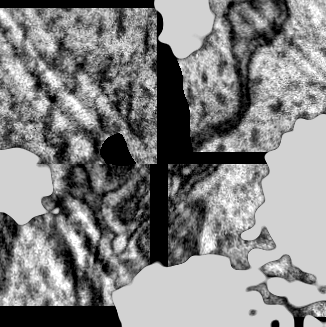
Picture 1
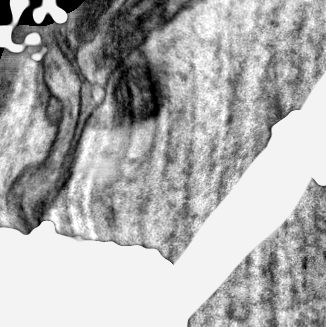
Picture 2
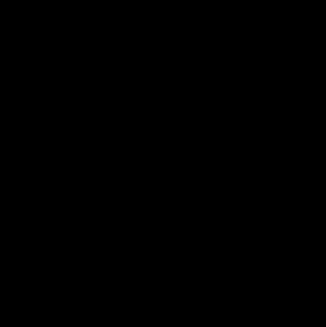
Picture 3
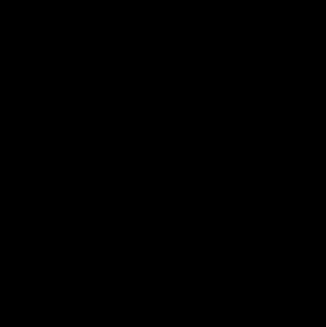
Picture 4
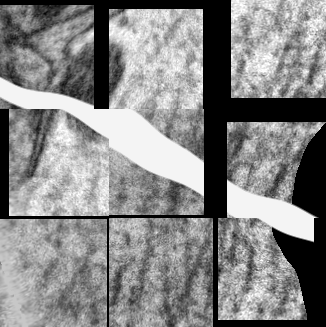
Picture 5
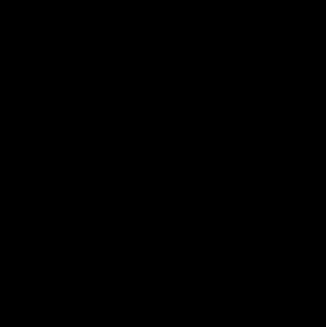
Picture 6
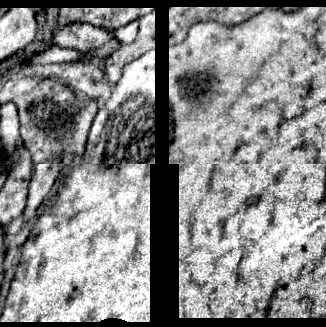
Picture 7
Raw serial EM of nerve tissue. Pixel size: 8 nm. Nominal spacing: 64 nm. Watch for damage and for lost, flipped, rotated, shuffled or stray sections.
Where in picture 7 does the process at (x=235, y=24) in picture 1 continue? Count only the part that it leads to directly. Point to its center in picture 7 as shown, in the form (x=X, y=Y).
(x=11, y=202)

